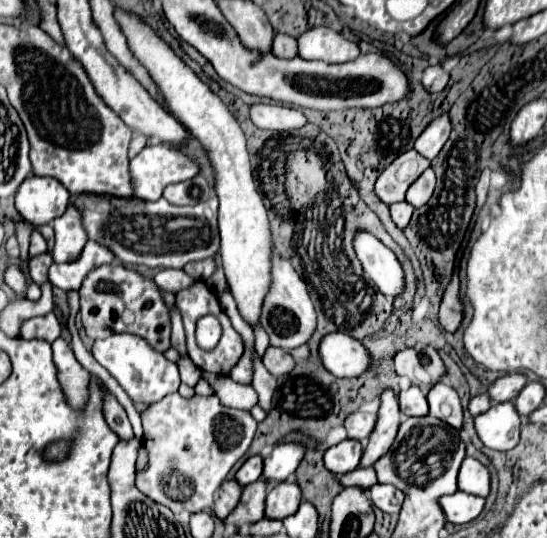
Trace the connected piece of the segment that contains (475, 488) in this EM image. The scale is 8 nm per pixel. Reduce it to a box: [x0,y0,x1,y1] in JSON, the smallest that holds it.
[459,457,491,497]

